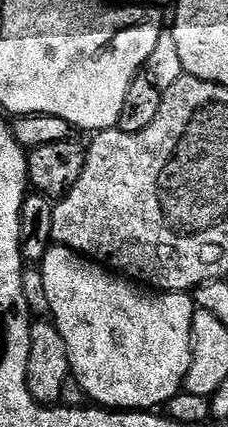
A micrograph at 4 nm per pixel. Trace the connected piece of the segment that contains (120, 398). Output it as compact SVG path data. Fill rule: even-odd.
M52 245L47 248L45 257L41 264L43 270L43 295L47 298L47 303L51 306L50 318L55 324L55 328L65 337L65 349L69 353L71 362L71 373L74 382L79 382L79 387L88 395L92 404L98 405L103 409L118 409L121 411L146 411L162 408L174 395L178 395L181 388L187 382L189 365L191 364L191 326L193 317L197 310L190 294L182 291L157 291L148 289L138 282L126 277L120 277L112 273L106 266L100 265L85 255L80 255L77 251L71 251L68 247Z

